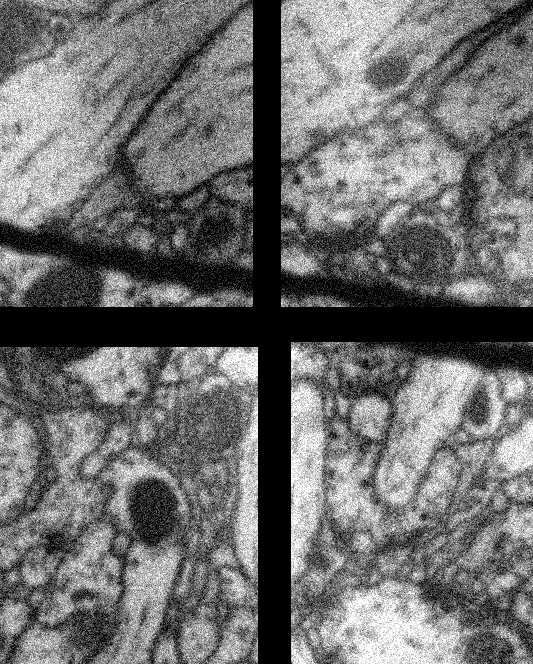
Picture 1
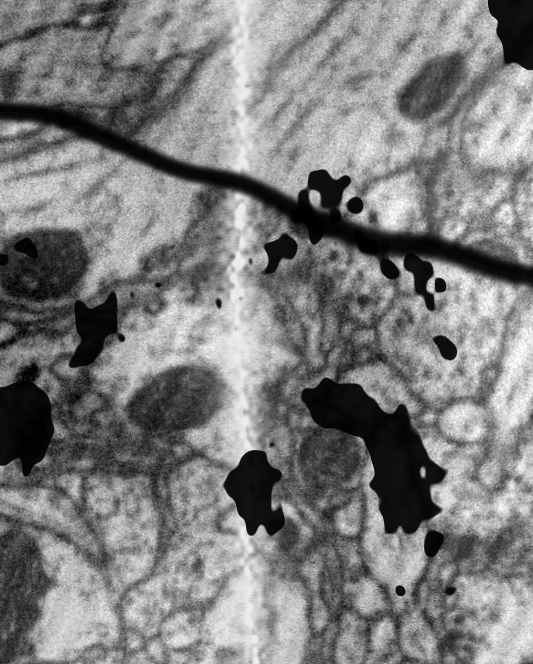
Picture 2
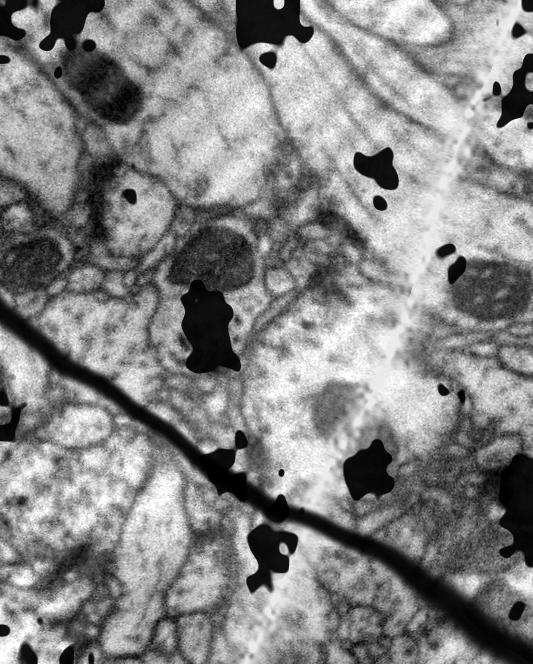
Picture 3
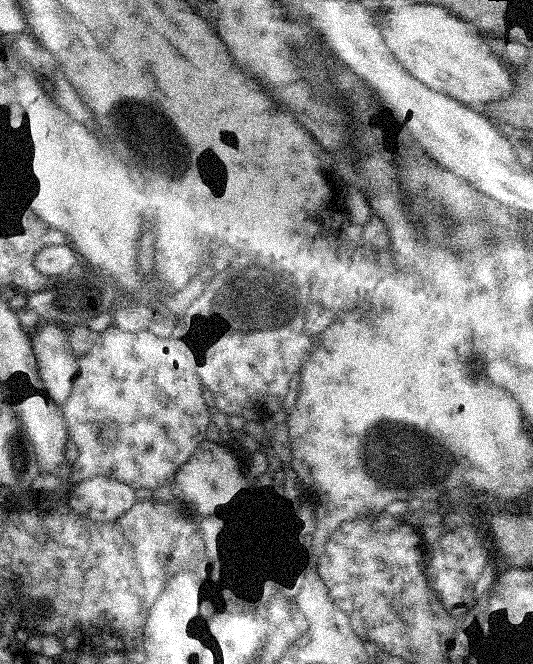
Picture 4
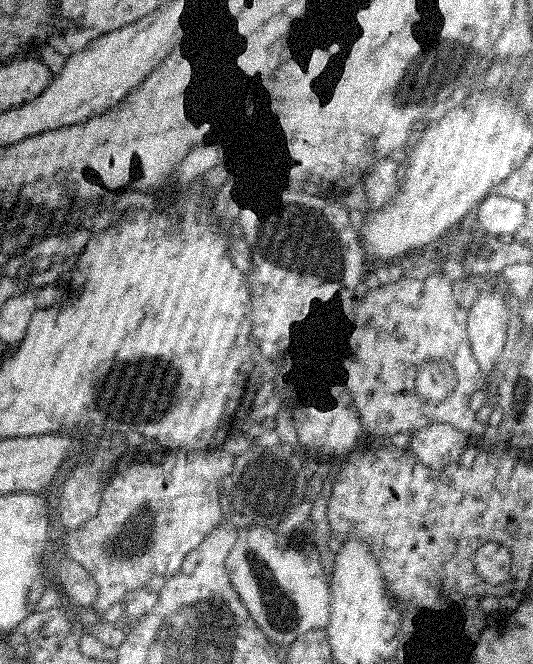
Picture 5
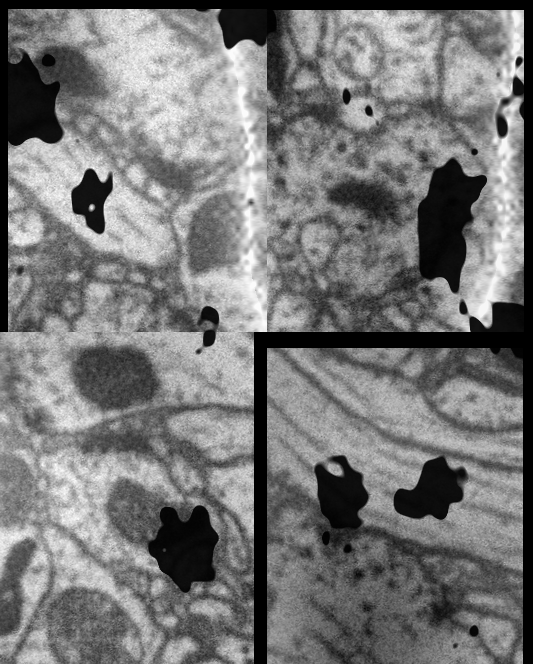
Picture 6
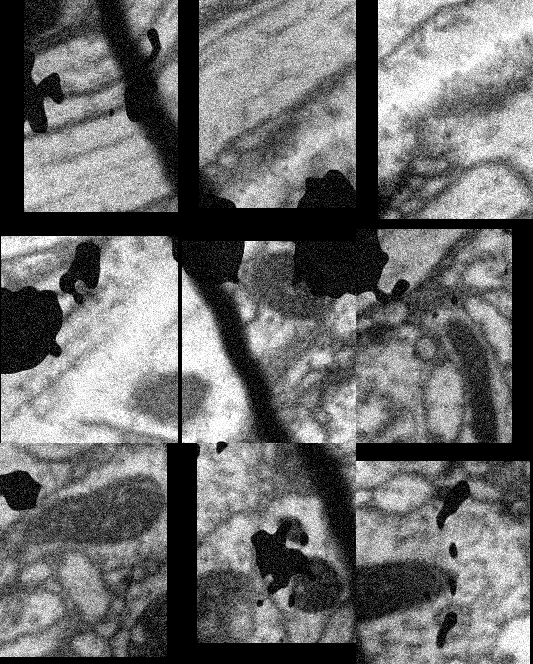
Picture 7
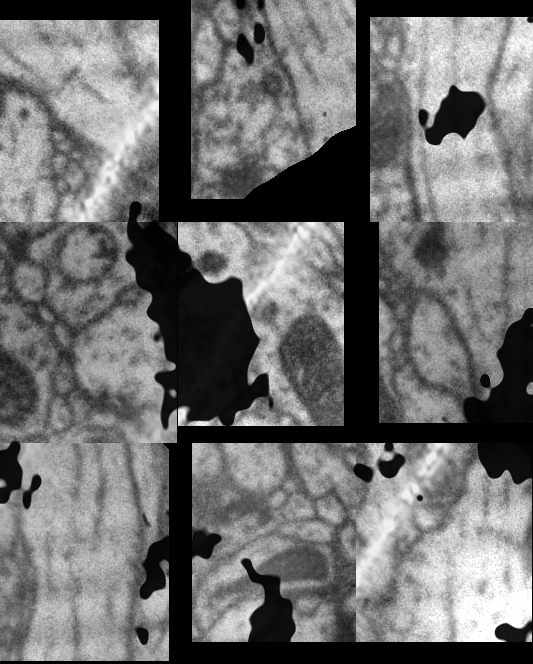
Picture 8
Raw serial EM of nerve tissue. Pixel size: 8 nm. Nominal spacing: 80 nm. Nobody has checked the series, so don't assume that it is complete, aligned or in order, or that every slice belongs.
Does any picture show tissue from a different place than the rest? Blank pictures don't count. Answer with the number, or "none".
none

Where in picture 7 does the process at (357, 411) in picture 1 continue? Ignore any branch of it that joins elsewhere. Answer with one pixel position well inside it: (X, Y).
(402, 495)

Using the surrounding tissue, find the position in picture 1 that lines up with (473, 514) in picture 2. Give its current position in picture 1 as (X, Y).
(373, 523)

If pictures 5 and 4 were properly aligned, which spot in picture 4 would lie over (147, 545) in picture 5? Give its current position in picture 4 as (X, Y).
(385, 613)

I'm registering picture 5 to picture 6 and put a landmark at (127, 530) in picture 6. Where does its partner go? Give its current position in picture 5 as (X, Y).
(147, 547)

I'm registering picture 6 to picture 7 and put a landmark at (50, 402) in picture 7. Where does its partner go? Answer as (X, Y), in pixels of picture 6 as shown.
(204, 364)

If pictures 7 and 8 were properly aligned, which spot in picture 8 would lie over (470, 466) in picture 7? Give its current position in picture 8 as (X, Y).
(11, 224)

